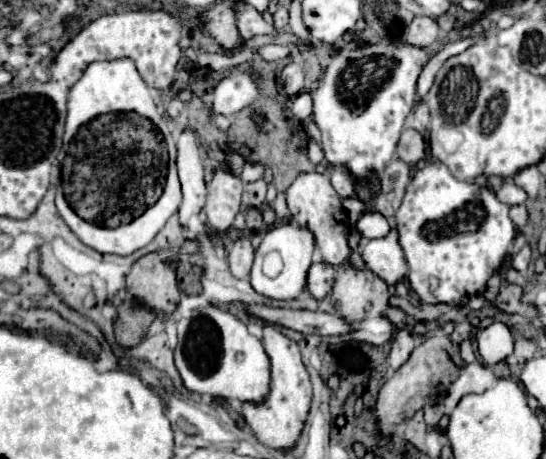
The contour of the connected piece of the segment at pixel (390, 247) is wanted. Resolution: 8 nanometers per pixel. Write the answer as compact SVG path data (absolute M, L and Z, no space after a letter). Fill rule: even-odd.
M391 229L387 237L381 239L369 239L363 253L361 253L365 265L387 281L387 285L395 285L405 277L405 257L401 251L401 245L397 243L397 231Z

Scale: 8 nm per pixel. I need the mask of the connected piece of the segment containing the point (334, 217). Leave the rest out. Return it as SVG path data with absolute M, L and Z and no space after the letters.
M301 173L291 185L289 189L285 191L285 197L287 197L287 207L289 207L289 213L293 217L293 221L299 225L299 227L305 227L313 233L315 237L315 247L319 249L321 257L325 263L329 265L341 265L347 261L351 249L347 245L347 231L349 231L349 225L347 225L347 215L341 207L341 199L339 195L335 193L331 181L329 181L329 175L325 173Z

